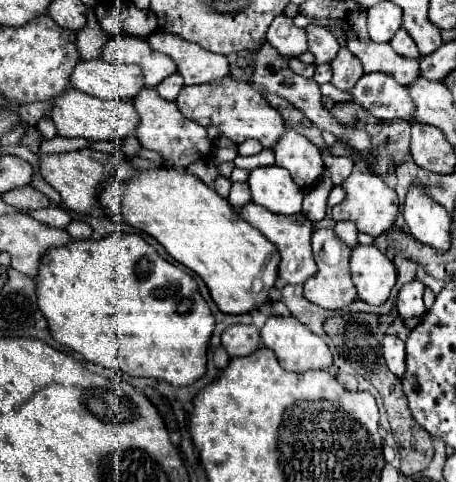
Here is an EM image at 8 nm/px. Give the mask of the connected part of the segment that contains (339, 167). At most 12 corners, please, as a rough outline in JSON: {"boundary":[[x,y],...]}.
{"boundary":[[325,157],[335,185],[341,185],[353,169],[349,157]]}

